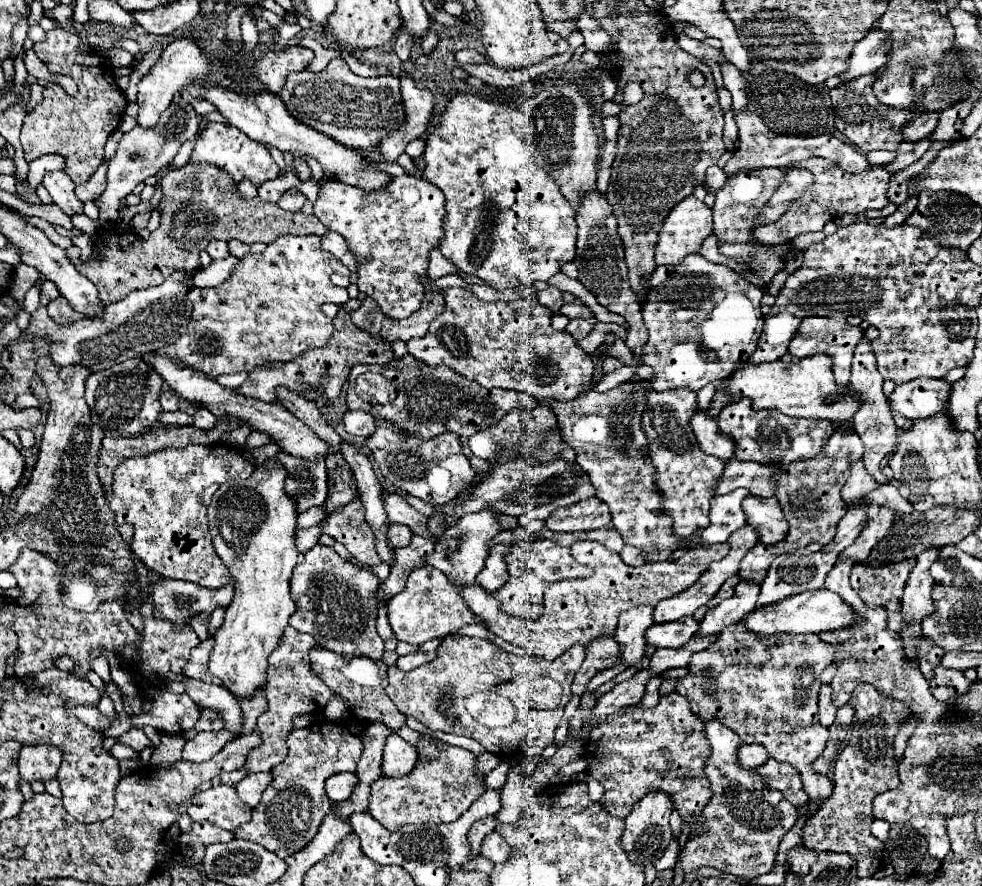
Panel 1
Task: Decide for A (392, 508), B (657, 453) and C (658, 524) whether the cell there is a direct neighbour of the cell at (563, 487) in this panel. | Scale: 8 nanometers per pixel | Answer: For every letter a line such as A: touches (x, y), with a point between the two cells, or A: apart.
A: touches (414, 507)
B: apart
C: touches (588, 477)

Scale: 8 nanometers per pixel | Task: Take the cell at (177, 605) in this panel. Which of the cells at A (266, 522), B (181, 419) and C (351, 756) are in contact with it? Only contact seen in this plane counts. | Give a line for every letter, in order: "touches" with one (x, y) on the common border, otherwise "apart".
A: touches (233, 593)
B: apart
C: apart

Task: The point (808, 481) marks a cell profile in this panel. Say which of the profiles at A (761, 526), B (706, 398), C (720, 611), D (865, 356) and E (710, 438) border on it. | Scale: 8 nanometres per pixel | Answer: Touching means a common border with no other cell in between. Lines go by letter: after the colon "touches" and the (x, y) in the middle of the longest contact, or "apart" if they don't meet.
A: touches (784, 519)
B: apart
C: touches (749, 581)
D: touches (862, 443)
E: apart

